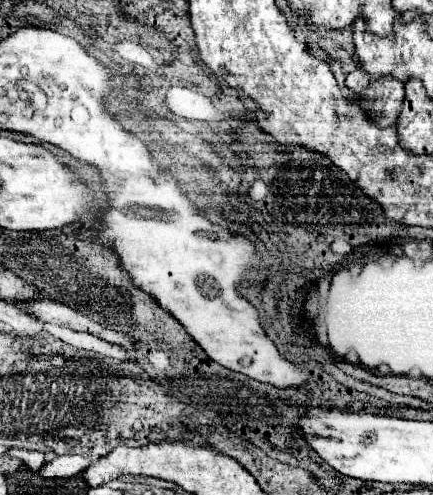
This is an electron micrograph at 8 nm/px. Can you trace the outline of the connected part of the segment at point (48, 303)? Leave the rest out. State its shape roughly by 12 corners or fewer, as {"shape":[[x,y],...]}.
{"shape":[[54,299],[20,303],[32,317],[132,347],[128,335],[102,329],[96,321]]}

